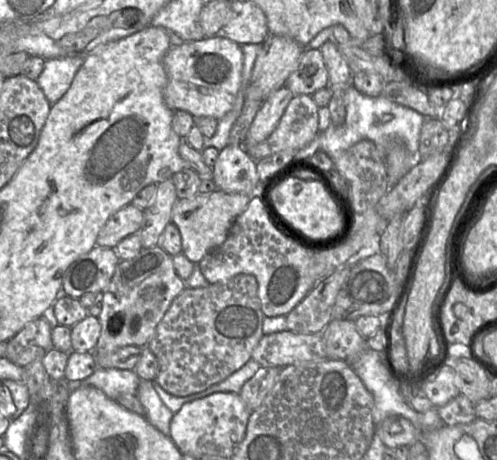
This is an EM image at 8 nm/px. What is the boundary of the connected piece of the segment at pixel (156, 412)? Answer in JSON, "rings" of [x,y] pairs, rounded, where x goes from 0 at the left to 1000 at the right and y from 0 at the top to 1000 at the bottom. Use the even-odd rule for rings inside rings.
{"rings":[[[282,826],[276,863],[290,885],[290,907],[330,946],[342,946],[342,922],[350,898],[326,874],[308,828]]]}

